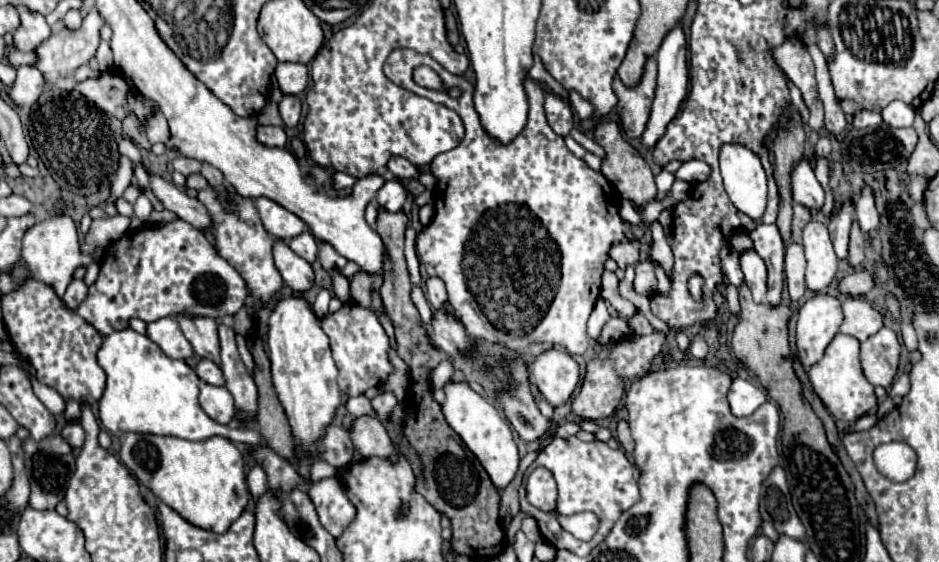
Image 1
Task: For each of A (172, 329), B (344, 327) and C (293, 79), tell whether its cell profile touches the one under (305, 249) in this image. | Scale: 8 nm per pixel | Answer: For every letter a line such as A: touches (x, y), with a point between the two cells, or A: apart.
A: apart
B: apart
C: apart

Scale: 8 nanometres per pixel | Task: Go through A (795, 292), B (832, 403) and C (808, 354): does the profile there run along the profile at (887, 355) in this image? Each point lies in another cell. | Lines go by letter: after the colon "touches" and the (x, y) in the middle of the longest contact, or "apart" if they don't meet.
A: apart
B: touches (862, 368)
C: apart

